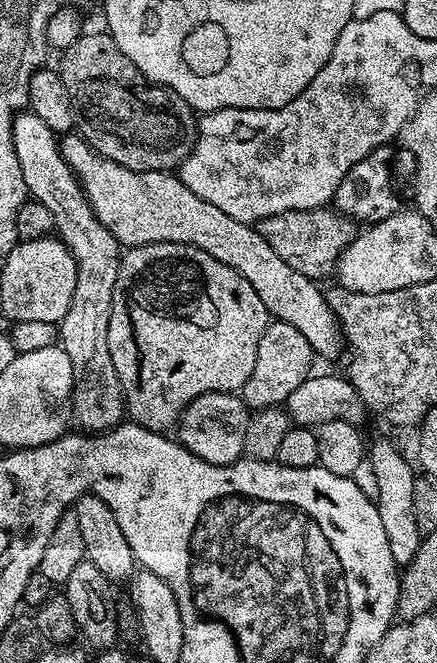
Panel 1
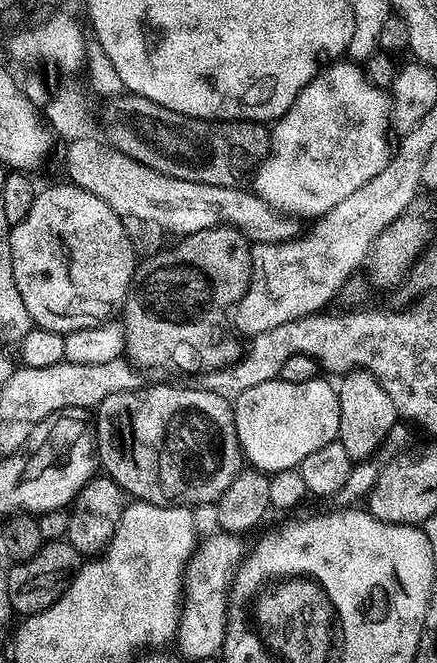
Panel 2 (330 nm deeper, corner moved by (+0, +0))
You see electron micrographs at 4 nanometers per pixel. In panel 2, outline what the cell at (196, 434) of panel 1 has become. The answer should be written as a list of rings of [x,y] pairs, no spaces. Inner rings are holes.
[[[156,384],[153,388],[145,386],[122,394],[110,394],[110,398],[106,398],[94,409],[94,416],[96,416],[96,424],[94,420],[94,448],[98,453],[99,463],[100,460],[104,463],[103,471],[111,476],[114,482],[118,482],[118,486],[124,493],[137,501],[163,508],[187,508],[197,506],[196,504],[212,506],[220,499],[221,494],[226,490],[226,486],[230,486],[230,482],[234,482],[236,475],[242,471],[242,453],[238,434],[235,430],[233,405],[225,397],[218,394],[210,394],[195,386],[175,388],[172,384]]]

